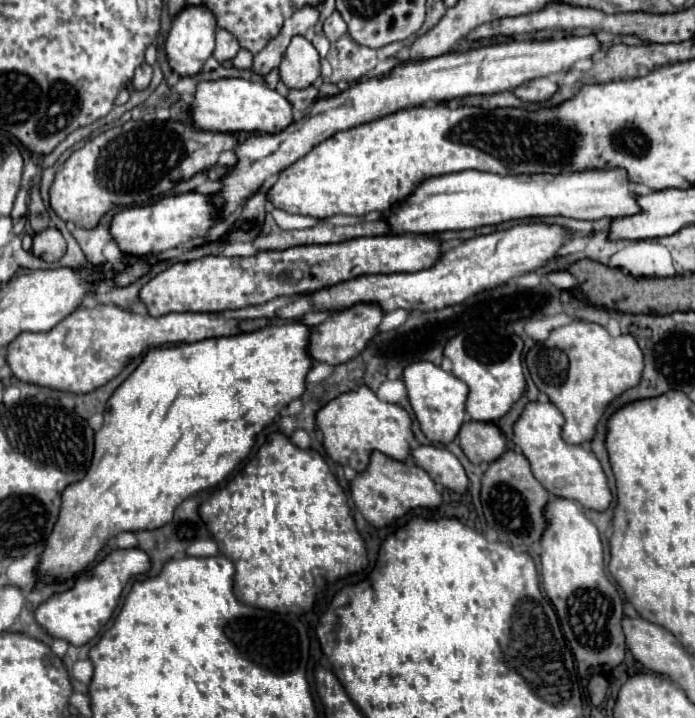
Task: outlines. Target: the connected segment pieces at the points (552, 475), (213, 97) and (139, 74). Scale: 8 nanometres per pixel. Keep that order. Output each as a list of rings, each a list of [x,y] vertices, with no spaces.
[[[530,402],[522,410],[520,418],[514,422],[514,444],[528,458],[534,478],[558,498],[578,500],[588,510],[606,510],[610,506],[612,494],[602,472],[598,458],[592,452],[586,452],[582,446],[566,444],[560,436],[564,424],[564,416],[552,402]]]
[[[220,78],[200,82],[194,92],[194,106],[190,108],[192,126],[208,132],[280,132],[292,124],[292,106],[276,90],[264,82],[250,82],[242,78]]]
[[[148,64],[138,66],[136,72],[134,72],[134,88],[144,90],[144,88],[148,88],[150,80],[152,80],[152,68]]]

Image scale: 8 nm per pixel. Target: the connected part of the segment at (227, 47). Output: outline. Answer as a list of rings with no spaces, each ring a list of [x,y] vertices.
[[[218,30],[216,32],[216,48],[214,48],[214,58],[218,62],[224,62],[224,60],[232,60],[236,56],[236,52],[240,50],[238,46],[238,40],[234,40],[234,36],[230,36],[230,32],[226,30]]]

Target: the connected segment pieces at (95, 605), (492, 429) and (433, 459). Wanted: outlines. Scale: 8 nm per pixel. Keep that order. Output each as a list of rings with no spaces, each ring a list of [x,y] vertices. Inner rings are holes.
[[[140,548],[112,550],[96,566],[92,566],[84,574],[80,574],[76,578],[76,584],[70,590],[52,594],[46,602],[42,602],[36,608],[34,618],[52,638],[62,638],[72,646],[84,646],[86,642],[96,638],[96,634],[110,620],[110,616],[120,600],[120,592],[126,586],[126,582],[130,580],[130,576],[144,574],[148,568],[150,568],[148,554],[142,552]]]
[[[468,420],[458,432],[460,448],[472,464],[494,462],[504,450],[504,438],[496,424]]]
[[[418,446],[410,452],[414,464],[424,468],[430,478],[444,488],[450,488],[454,492],[466,492],[468,488],[468,476],[458,462],[458,458],[448,452],[444,446]]]

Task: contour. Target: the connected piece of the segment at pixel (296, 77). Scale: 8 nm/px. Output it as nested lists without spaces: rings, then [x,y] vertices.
[[[294,36],[278,70],[288,88],[308,88],[320,76],[318,50],[304,36]]]

